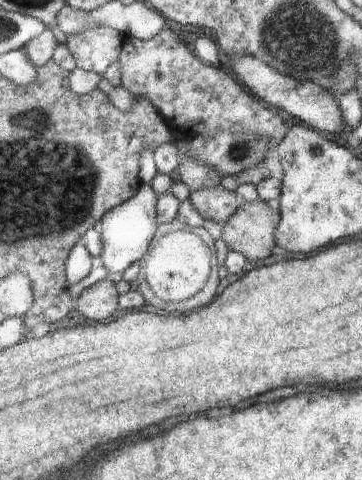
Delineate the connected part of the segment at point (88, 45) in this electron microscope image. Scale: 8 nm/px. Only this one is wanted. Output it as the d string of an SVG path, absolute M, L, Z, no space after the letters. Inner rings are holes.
M98 27L95 29L85 30L77 35L67 37L68 48L72 51L77 65L80 68L99 72L101 75L108 70L108 66L115 60L119 60L121 50L126 37L112 27Z

